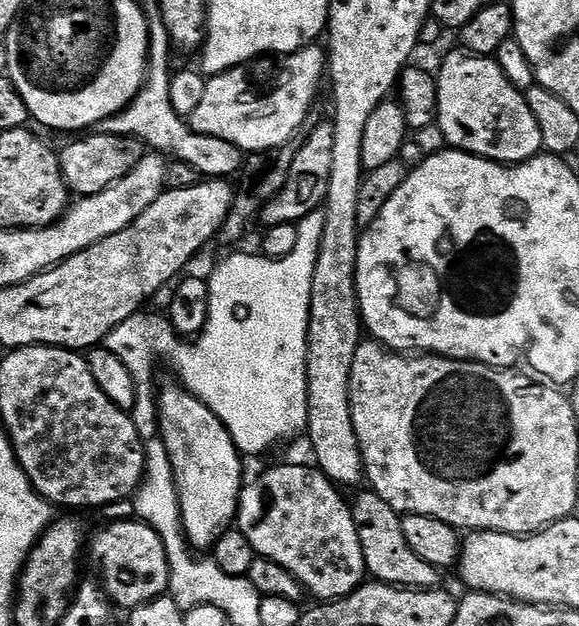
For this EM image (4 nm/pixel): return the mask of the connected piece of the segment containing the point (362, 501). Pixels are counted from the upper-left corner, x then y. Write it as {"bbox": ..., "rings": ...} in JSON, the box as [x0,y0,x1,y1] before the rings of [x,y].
{"bbox":[350,491,439,589],"rings":[[[365,491],[352,501],[350,510],[356,523],[356,535],[360,535],[360,547],[364,551],[366,572],[373,580],[382,581],[386,585],[400,585],[404,589],[433,589],[439,584],[439,570],[434,569],[412,547],[408,547],[404,539],[402,517],[380,495],[373,491]]]}

